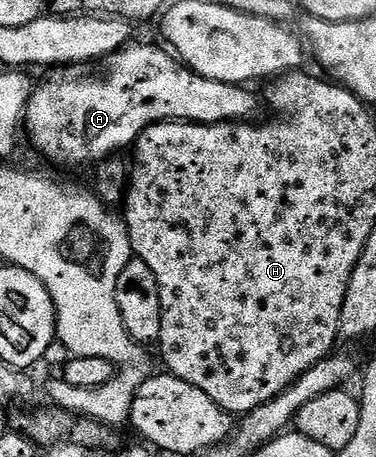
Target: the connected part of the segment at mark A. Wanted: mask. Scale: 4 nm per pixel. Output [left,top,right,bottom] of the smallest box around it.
[25,40,259,166]

